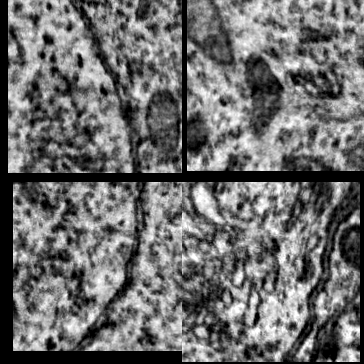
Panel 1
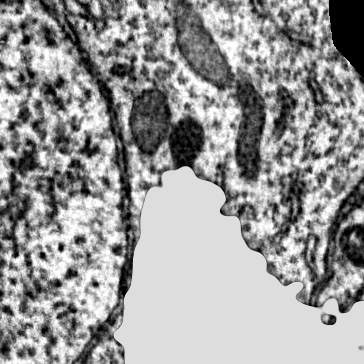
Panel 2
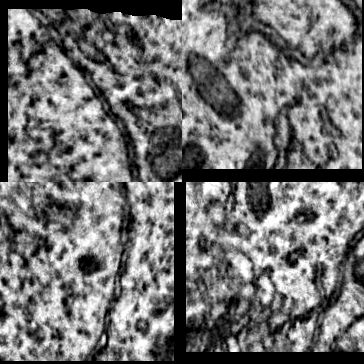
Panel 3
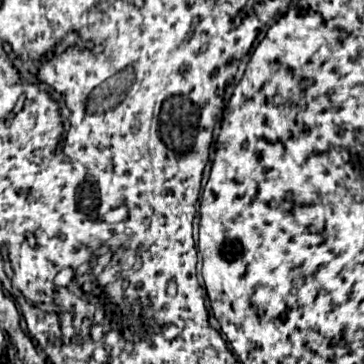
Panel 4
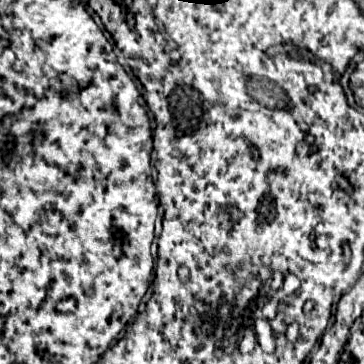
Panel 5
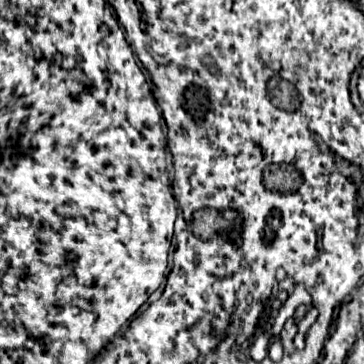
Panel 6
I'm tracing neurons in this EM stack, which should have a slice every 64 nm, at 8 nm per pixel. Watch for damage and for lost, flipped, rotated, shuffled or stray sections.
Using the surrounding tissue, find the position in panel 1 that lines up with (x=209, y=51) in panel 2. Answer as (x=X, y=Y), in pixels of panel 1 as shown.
(x=219, y=35)

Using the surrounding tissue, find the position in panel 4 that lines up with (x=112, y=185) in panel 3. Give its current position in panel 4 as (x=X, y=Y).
(x=216, y=179)

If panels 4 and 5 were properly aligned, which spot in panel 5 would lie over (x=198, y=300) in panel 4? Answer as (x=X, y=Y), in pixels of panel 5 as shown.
(x=156, y=291)

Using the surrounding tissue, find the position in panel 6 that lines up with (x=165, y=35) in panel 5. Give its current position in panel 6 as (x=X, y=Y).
(x=175, y=29)

